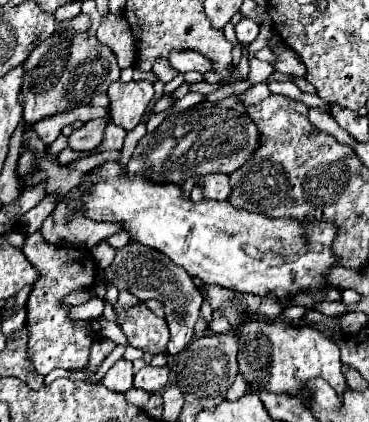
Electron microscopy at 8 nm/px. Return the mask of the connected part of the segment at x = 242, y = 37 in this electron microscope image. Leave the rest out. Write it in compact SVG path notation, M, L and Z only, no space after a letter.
M243 18L243 20L235 26L235 32L237 32L237 40L239 40L241 44L251 44L251 42L257 38L257 34L259 34L259 26L257 26L255 22Z

